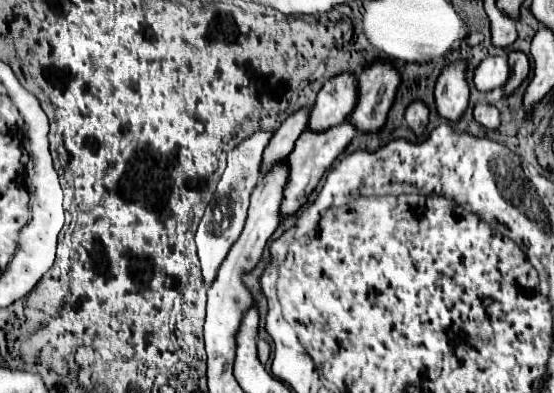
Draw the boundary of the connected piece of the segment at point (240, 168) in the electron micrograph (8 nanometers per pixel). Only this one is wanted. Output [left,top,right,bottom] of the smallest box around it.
[195,131,271,285]

